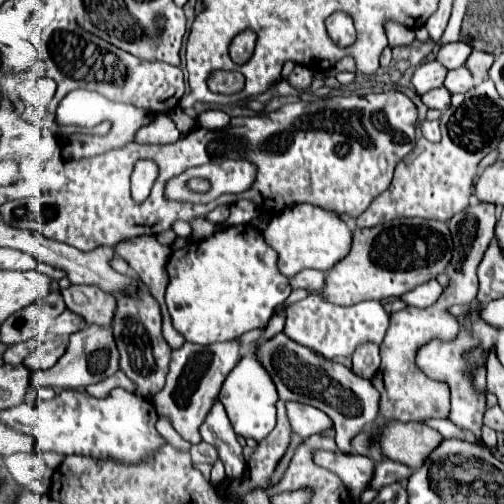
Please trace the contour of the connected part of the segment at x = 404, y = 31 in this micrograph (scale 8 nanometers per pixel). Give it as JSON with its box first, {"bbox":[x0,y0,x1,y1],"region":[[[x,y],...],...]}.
{"bbox":[387,24,415,48],"region":[[[389,24],[387,26],[387,38],[389,38],[389,46],[395,48],[395,46],[409,46],[413,40],[415,40],[415,32],[407,26],[401,26],[401,24]]]}

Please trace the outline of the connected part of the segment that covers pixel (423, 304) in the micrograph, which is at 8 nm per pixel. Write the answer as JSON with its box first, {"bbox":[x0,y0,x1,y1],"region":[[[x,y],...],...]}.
{"bbox":[401,280,443,308],"region":[[[431,280],[427,284],[421,284],[417,286],[415,290],[407,292],[401,296],[401,300],[409,306],[417,306],[417,308],[427,308],[431,304],[435,304],[435,300],[441,296],[443,292],[443,286],[437,282],[437,280]]]}

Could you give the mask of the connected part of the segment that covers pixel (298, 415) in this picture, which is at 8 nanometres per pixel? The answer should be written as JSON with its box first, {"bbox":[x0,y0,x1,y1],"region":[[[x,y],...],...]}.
{"bbox":[287,402,333,438],"region":[[[287,402],[287,416],[293,426],[293,432],[297,432],[303,438],[309,438],[313,434],[323,434],[333,428],[331,418],[327,418],[325,412],[311,408],[307,404]]]}

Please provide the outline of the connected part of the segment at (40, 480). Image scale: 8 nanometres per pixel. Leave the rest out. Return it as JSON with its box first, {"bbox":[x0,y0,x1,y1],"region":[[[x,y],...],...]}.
{"bbox":[5,454,51,496],"region":[[[11,454],[5,460],[5,466],[9,468],[11,476],[25,488],[29,488],[33,494],[43,496],[51,488],[51,468],[43,462],[37,454]]]}

